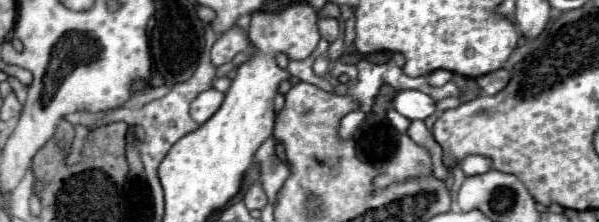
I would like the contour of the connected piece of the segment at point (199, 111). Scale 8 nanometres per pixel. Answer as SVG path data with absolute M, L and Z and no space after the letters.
M213 88L201 92L201 94L193 100L193 104L191 104L191 116L193 116L193 120L195 120L197 124L207 122L207 120L219 110L223 98L225 98L225 94L219 92L219 90L213 90Z

